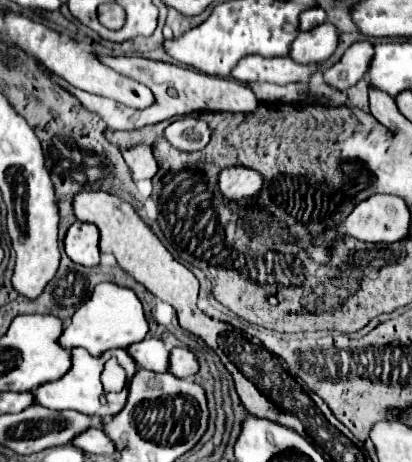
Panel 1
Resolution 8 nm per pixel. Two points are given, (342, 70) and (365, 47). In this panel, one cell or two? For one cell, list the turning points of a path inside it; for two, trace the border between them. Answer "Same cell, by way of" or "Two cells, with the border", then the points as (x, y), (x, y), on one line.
Same cell, by way of (353, 59)

